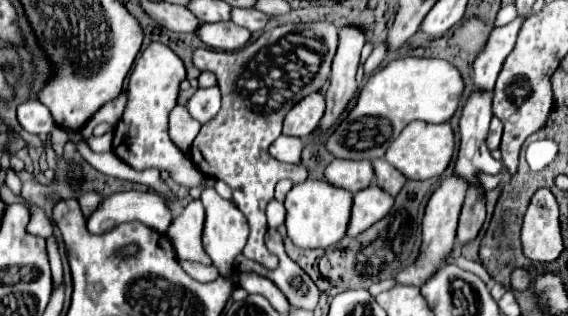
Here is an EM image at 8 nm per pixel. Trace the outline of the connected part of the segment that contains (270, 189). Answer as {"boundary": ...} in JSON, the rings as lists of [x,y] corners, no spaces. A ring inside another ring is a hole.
{"boundary":[[[290,22],[262,32],[254,42],[248,42],[236,52],[194,52],[194,64],[202,70],[214,72],[218,78],[222,108],[196,136],[192,144],[192,162],[198,166],[200,150],[208,166],[204,168],[206,174],[232,188],[232,202],[246,216],[250,226],[250,236],[242,254],[270,270],[278,266],[278,258],[264,246],[264,234],[268,230],[264,214],[266,204],[274,198],[274,186],[282,178],[290,178],[298,184],[308,178],[308,172],[306,168],[294,168],[278,162],[268,154],[268,146],[282,134],[284,114],[304,96],[318,92],[328,80],[336,46],[338,28],[332,22]]]}

